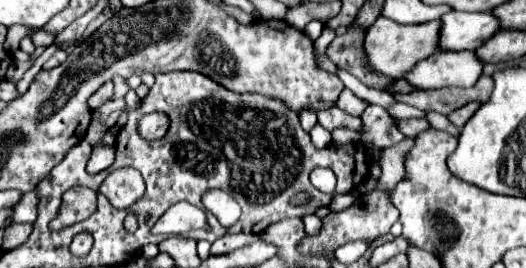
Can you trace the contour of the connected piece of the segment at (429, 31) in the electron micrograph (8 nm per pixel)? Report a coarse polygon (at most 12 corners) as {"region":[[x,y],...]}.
{"region":[[440,21],[366,29],[364,63],[400,79],[436,53]]}

